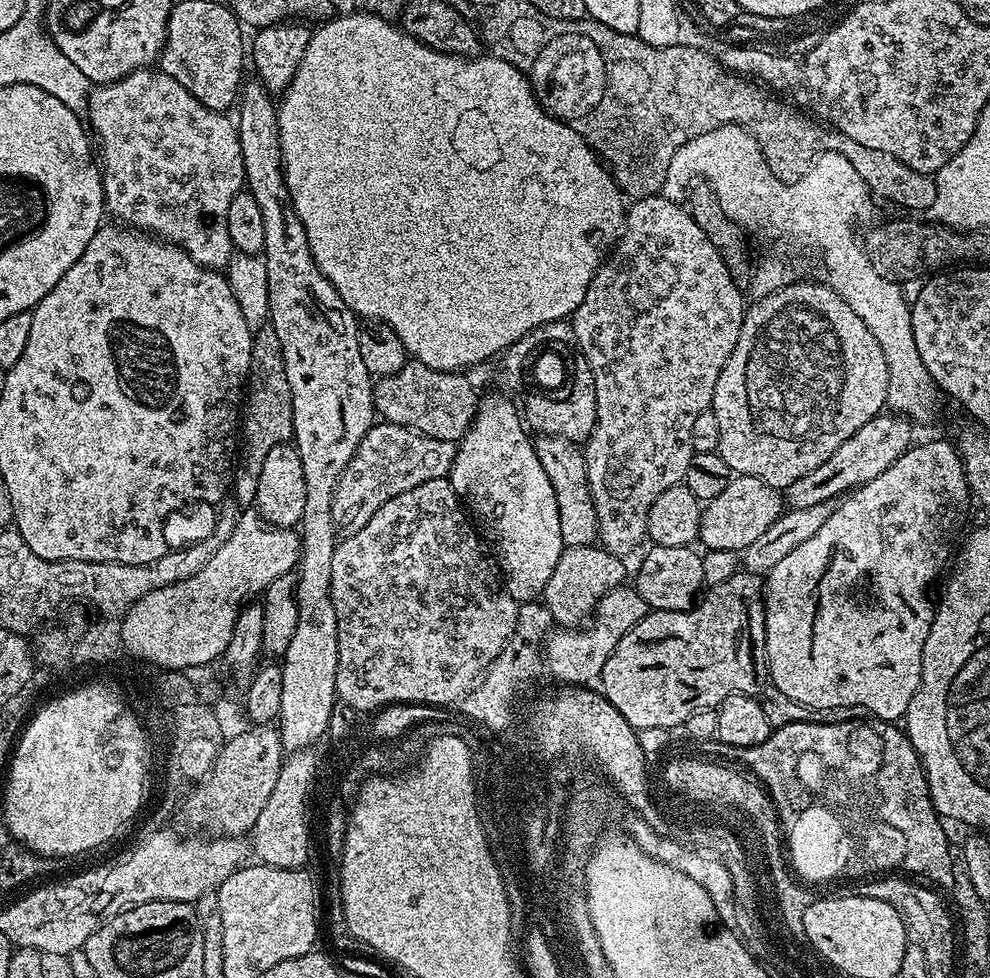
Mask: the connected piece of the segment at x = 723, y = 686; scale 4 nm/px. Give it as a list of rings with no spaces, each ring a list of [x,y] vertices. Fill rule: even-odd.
[[[741,570],[726,582],[711,585],[699,603],[685,612],[649,611],[642,622],[638,622],[638,626],[634,626],[626,638],[622,638],[622,642],[614,646],[610,658],[606,658],[599,669],[600,680],[604,683],[602,693],[626,718],[626,722],[637,730],[644,727],[670,729],[670,712],[682,702],[686,710],[692,706],[697,712],[703,708],[716,708],[735,692],[756,696],[769,679],[764,629],[765,587],[765,581],[757,573]]]

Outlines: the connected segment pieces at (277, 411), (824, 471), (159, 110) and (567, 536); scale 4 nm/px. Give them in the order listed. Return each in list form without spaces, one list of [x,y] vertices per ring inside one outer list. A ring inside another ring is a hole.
[[[265,326],[252,337],[250,370],[246,385],[246,399],[242,404],[242,432],[244,428],[244,465],[239,465],[230,485],[234,499],[241,509],[255,505],[258,494],[258,474],[262,461],[274,446],[292,440],[294,430],[294,406],[290,394],[290,382],[286,382],[286,362],[282,358],[282,342],[270,326]],[[236,492],[236,493],[235,493]]]
[[[881,414],[870,422],[866,422],[866,426],[862,426],[862,430],[854,430],[854,434],[850,438],[846,438],[846,442],[842,442],[842,446],[838,446],[838,450],[834,450],[834,454],[830,454],[830,458],[826,458],[826,462],[822,462],[822,466],[810,470],[810,474],[798,478],[798,482],[794,482],[786,489],[787,507],[801,508],[802,506],[826,504],[843,497],[853,488],[861,488],[866,482],[878,478],[878,474],[882,474],[882,470],[890,470],[890,466],[894,466],[894,462],[898,462],[901,454],[907,448],[912,447],[914,443],[912,427],[914,427],[913,421],[909,417],[899,414]]]
[[[149,66],[126,74],[113,84],[95,85],[88,93],[86,120],[90,128],[92,123],[91,131],[98,145],[107,215],[121,225],[176,244],[202,266],[227,269],[234,249],[226,218],[234,194],[246,188],[240,135],[236,133],[233,117],[202,106],[186,86],[174,82],[170,74]]]
[[[537,435],[534,440],[538,462],[554,486],[554,502],[558,502],[558,523],[562,530],[562,542],[570,548],[596,544],[598,540],[598,514],[594,510],[594,498],[590,494],[590,482],[586,474],[586,462],[581,445],[561,436]]]

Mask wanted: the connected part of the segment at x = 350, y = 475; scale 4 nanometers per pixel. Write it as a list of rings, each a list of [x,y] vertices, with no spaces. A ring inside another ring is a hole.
[[[373,423],[334,490],[332,517],[337,533],[344,536],[354,534],[362,530],[362,526],[366,526],[366,522],[370,522],[390,498],[398,498],[398,494],[406,494],[406,490],[414,490],[414,486],[422,486],[422,482],[445,479],[455,457],[456,444],[453,441],[430,438],[406,426]]]

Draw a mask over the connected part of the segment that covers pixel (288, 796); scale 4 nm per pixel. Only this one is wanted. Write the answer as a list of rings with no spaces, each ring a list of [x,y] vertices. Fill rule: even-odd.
[[[303,748],[301,752],[291,753],[280,765],[278,782],[258,822],[254,822],[250,833],[250,848],[256,851],[255,859],[261,864],[279,868],[304,868],[308,860],[308,791],[316,776],[316,756],[313,749]]]

